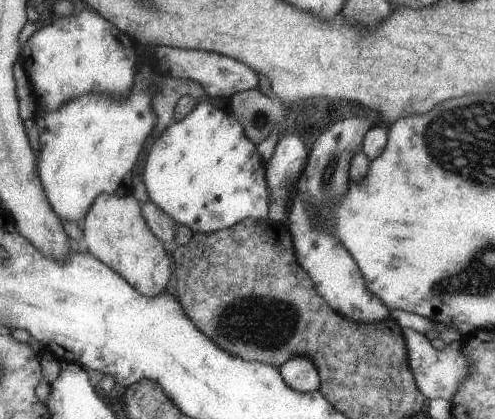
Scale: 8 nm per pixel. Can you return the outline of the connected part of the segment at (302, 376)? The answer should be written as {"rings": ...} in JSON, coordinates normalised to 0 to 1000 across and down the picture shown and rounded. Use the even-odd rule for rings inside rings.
{"rings":[[[590,850],[566,871],[564,888],[594,933],[626,938],[644,928],[644,885],[620,852]]]}

